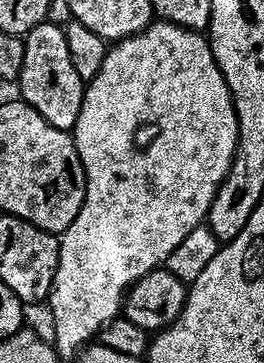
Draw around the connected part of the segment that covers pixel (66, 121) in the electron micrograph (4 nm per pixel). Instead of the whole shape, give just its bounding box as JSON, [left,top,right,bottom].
[18,20,86,131]

